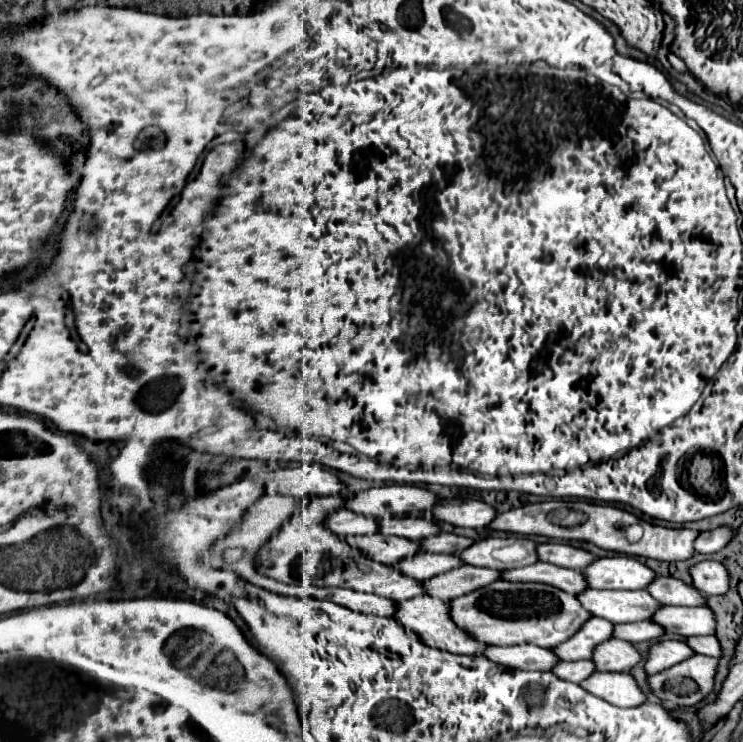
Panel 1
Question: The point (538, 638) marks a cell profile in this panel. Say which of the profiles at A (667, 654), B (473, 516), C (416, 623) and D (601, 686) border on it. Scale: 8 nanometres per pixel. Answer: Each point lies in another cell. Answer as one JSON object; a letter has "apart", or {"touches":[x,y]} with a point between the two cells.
{"A":"apart","B":"apart","C":{"touches":[463,629]},"D":"apart"}

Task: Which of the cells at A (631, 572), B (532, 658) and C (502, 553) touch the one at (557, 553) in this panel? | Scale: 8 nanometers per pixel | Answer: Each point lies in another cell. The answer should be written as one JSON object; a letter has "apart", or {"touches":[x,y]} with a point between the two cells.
{"A":{"touches":[589,564]},"B":"apart","C":{"touches":[537,553]}}

